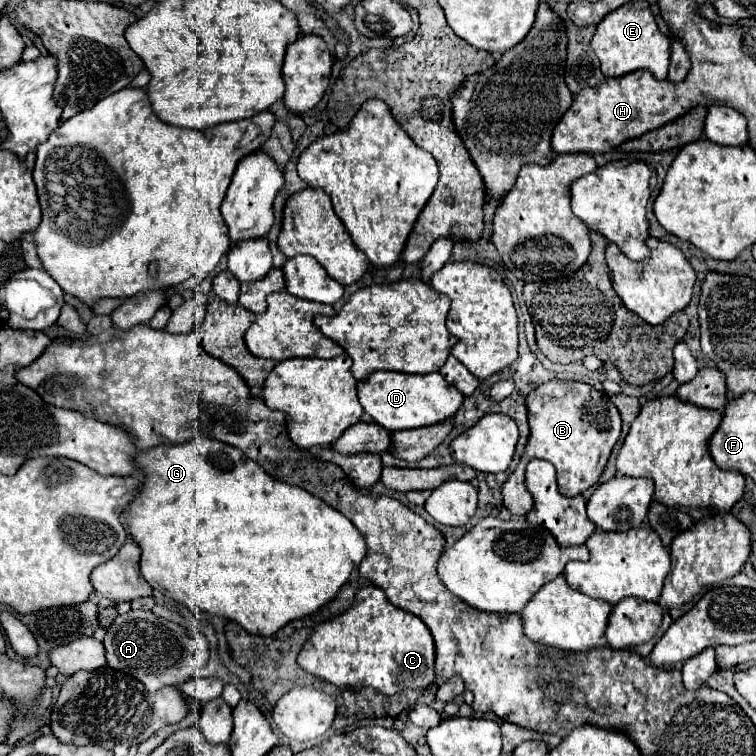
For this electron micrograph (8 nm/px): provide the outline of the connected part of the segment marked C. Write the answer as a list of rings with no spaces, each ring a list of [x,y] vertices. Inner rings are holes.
[[[365,586],[355,594],[355,602],[339,616],[319,624],[309,636],[297,658],[299,666],[339,688],[375,688],[385,696],[393,696],[405,688],[425,688],[435,680],[435,646],[429,628],[415,614],[393,606],[385,592],[377,586]]]

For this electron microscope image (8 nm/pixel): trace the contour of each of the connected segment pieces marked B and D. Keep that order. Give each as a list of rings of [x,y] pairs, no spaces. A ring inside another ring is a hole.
[[[551,380],[525,396],[527,418],[529,418],[529,442],[521,456],[521,462],[509,474],[501,486],[501,502],[511,514],[528,514],[534,504],[531,494],[525,490],[525,466],[531,458],[549,460],[557,470],[557,484],[563,496],[583,494],[587,488],[597,484],[609,454],[621,434],[619,410],[605,392],[595,390],[589,384],[575,380]]]
[[[377,370],[369,378],[363,378],[361,382],[357,382],[357,390],[359,390],[359,402],[363,410],[389,432],[421,428],[421,426],[443,422],[455,416],[455,412],[463,404],[461,392],[457,392],[457,388],[447,384],[439,372],[401,374],[401,372]]]

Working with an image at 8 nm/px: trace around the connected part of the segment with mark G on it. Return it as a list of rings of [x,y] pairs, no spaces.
[[[195,436],[193,440],[187,440],[185,444],[171,444],[171,446],[163,444],[163,446],[137,452],[135,464],[145,474],[145,480],[143,480],[143,490],[135,496],[135,500],[129,502],[129,508],[125,510],[125,520],[129,526],[129,534],[143,550],[141,574],[155,590],[161,590],[165,596],[185,604],[193,614],[203,612],[213,614],[213,616],[223,616],[241,624],[251,634],[271,636],[273,632],[289,624],[291,620],[307,616],[315,612],[317,608],[321,608],[323,604],[327,604],[339,592],[339,588],[349,580],[349,574],[353,572],[353,568],[359,566],[367,554],[365,538],[357,532],[351,520],[347,520],[341,512],[325,504],[321,498],[305,492],[303,488],[273,480],[255,460],[247,458],[241,450],[231,448],[231,444],[205,438],[205,436]]]

